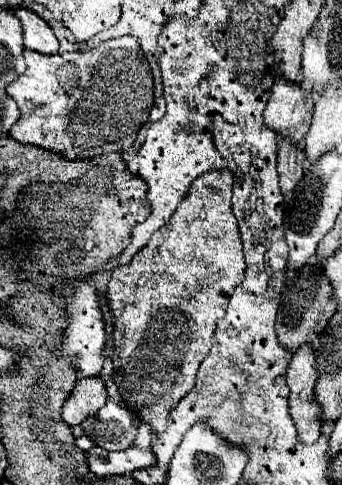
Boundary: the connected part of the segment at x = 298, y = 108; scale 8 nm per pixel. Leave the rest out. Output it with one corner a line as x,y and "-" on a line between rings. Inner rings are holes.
277,77
263,115
265,123
281,137
293,137
293,141
301,141
309,131
313,117
311,91
305,89
301,81

